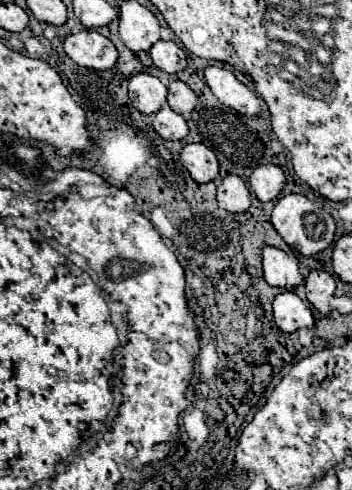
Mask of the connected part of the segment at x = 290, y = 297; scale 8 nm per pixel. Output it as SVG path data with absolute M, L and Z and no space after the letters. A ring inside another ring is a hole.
M284 291L274 299L274 323L280 331L294 333L302 327L312 327L314 317L310 307L294 291Z

